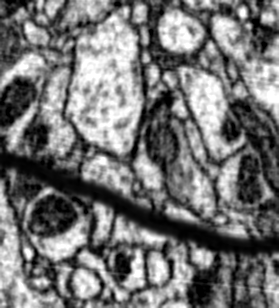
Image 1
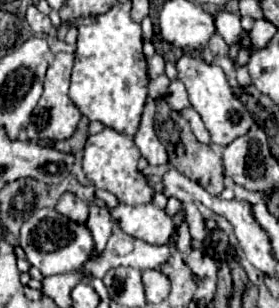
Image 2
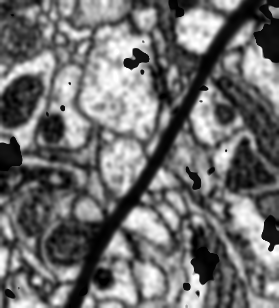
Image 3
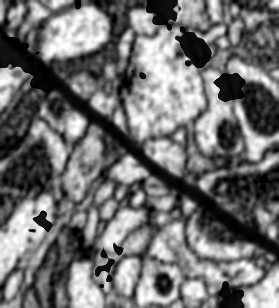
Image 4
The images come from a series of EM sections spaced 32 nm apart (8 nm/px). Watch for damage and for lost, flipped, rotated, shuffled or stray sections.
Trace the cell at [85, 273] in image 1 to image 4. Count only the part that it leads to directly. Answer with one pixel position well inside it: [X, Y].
[192, 292]

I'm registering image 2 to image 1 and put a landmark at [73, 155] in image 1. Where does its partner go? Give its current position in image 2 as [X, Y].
[78, 132]

